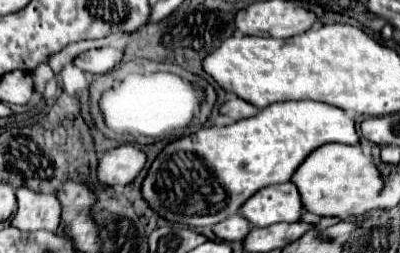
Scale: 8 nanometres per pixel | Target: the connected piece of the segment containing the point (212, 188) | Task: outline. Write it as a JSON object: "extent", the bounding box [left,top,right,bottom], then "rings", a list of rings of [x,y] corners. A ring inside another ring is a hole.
{"extent":[143,101,359,227],"rings":[[[285,101],[261,109],[251,119],[241,119],[227,127],[201,127],[199,131],[169,143],[153,161],[149,175],[143,181],[143,197],[161,217],[183,227],[213,227],[223,219],[239,213],[241,205],[259,189],[285,183],[305,157],[321,145],[345,143],[359,145],[355,121],[339,107],[321,101]]]}

